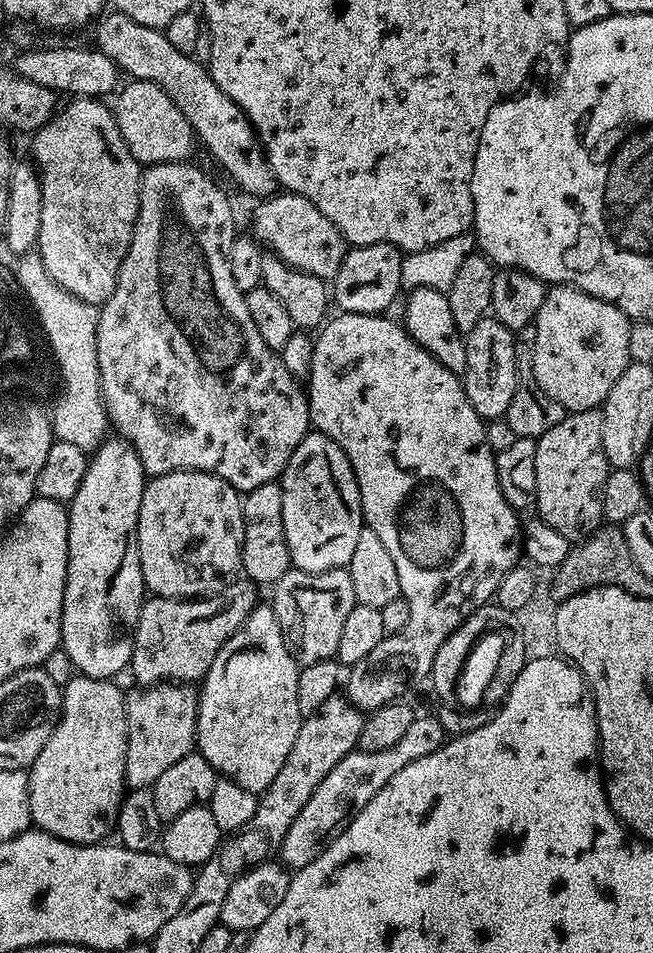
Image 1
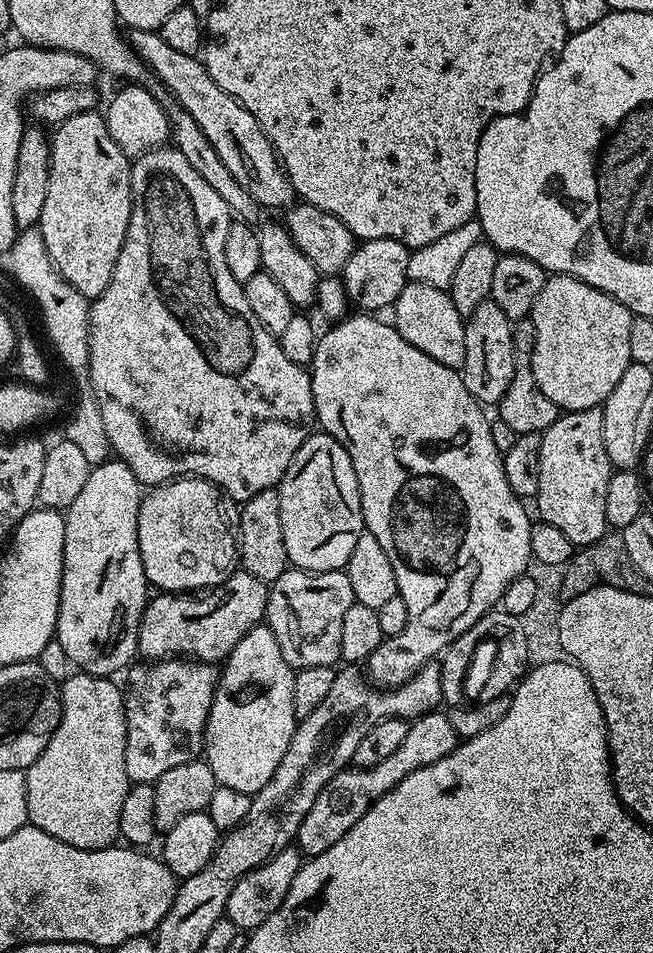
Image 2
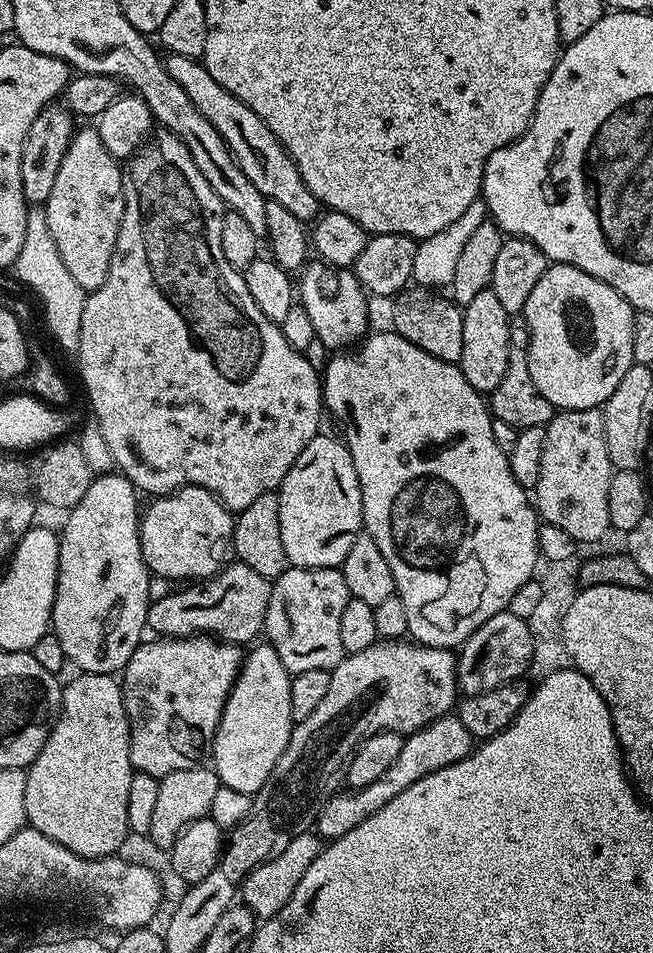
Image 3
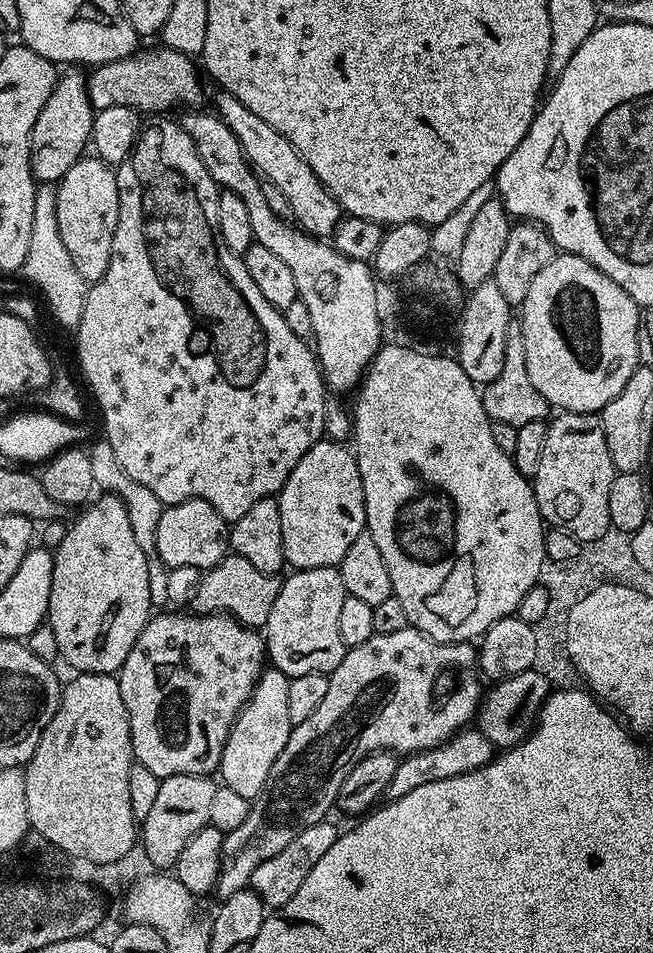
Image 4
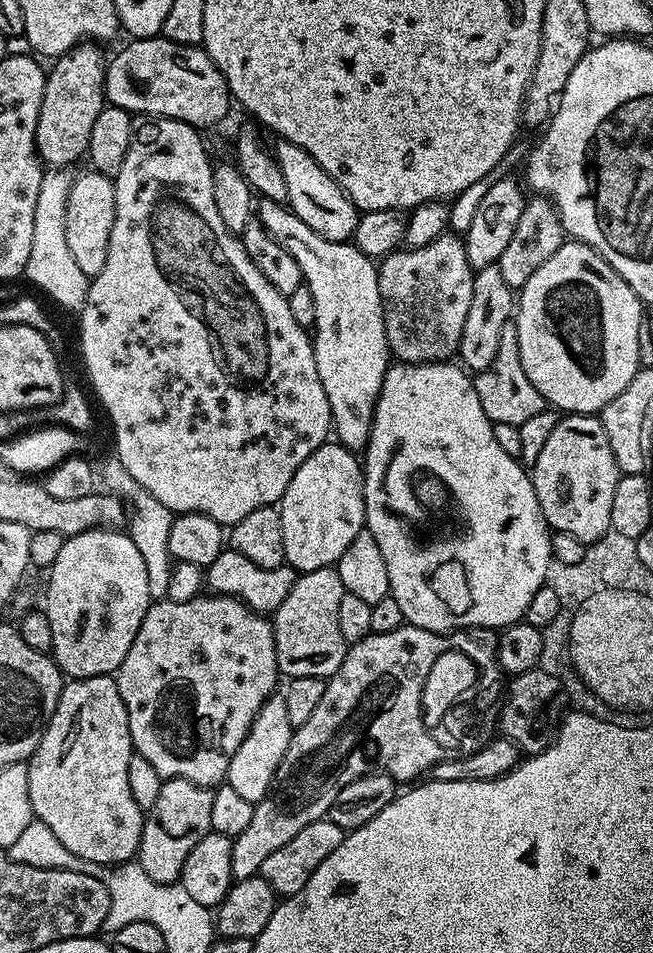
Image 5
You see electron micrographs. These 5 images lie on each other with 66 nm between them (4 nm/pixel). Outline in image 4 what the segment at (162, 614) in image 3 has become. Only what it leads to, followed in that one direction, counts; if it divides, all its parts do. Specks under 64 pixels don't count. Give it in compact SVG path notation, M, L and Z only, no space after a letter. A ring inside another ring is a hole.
M229 554L201 576L204 577L192 596L192 604L196 607L193 609L197 613L219 612L234 617L248 628L263 629L266 618L270 618L270 609L274 607L274 598L280 593L282 580L279 575L266 574L246 562L246 558Z

